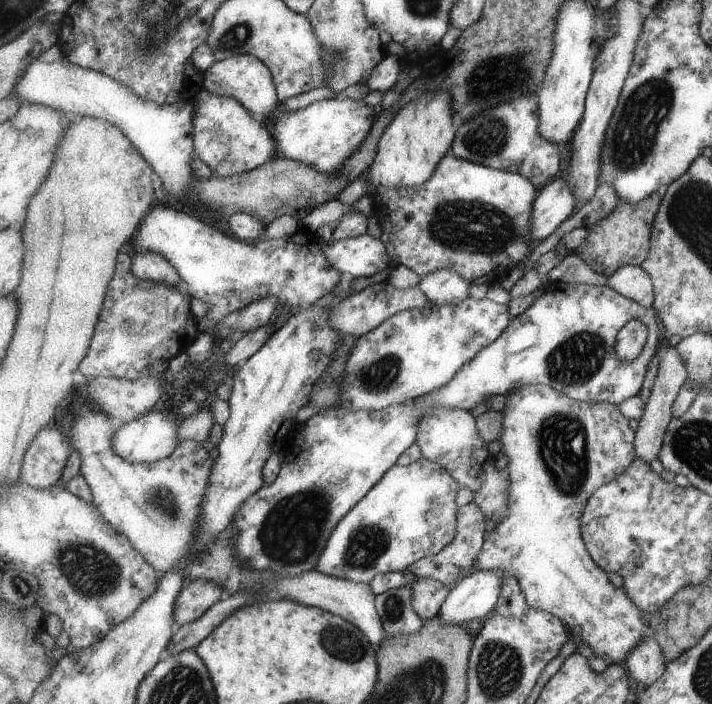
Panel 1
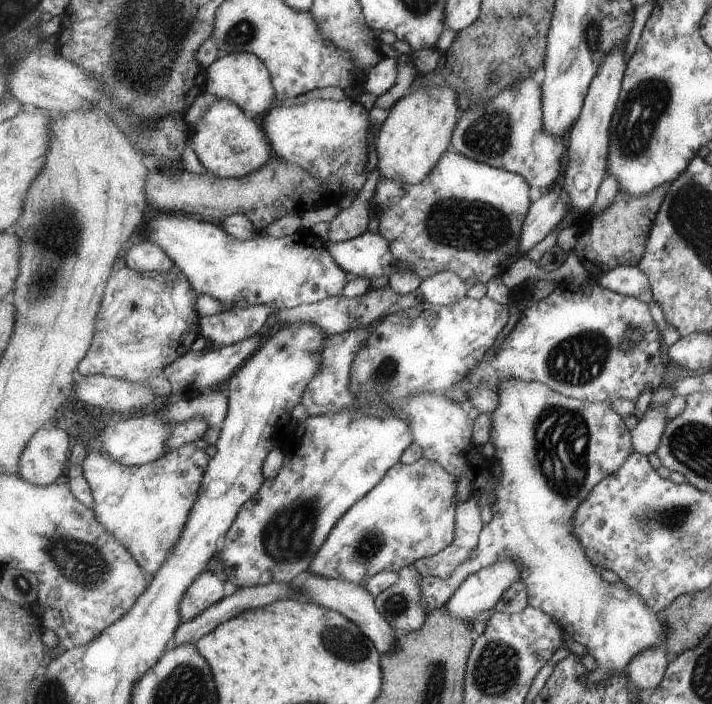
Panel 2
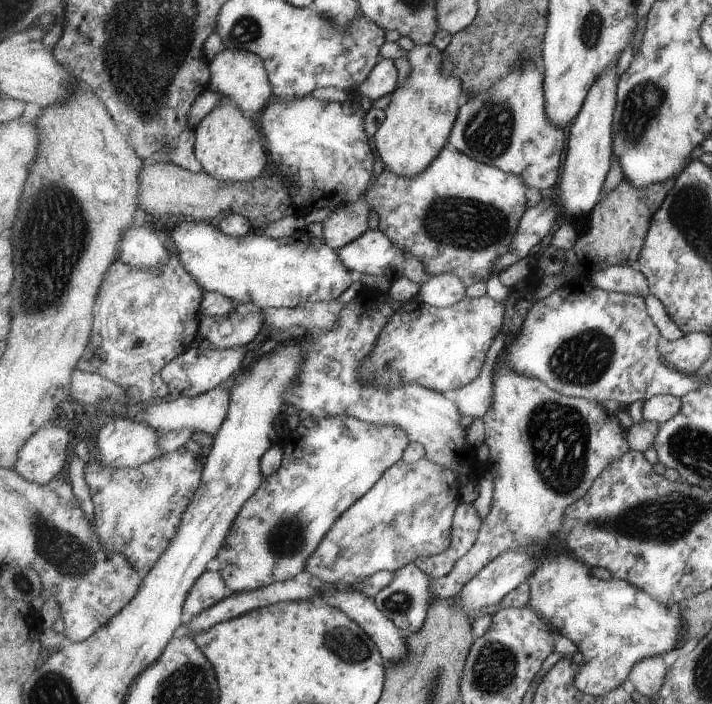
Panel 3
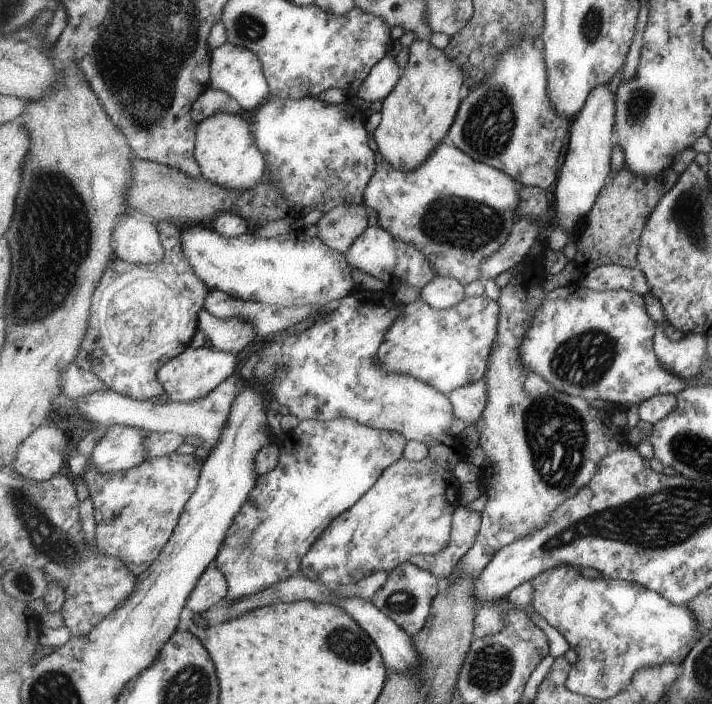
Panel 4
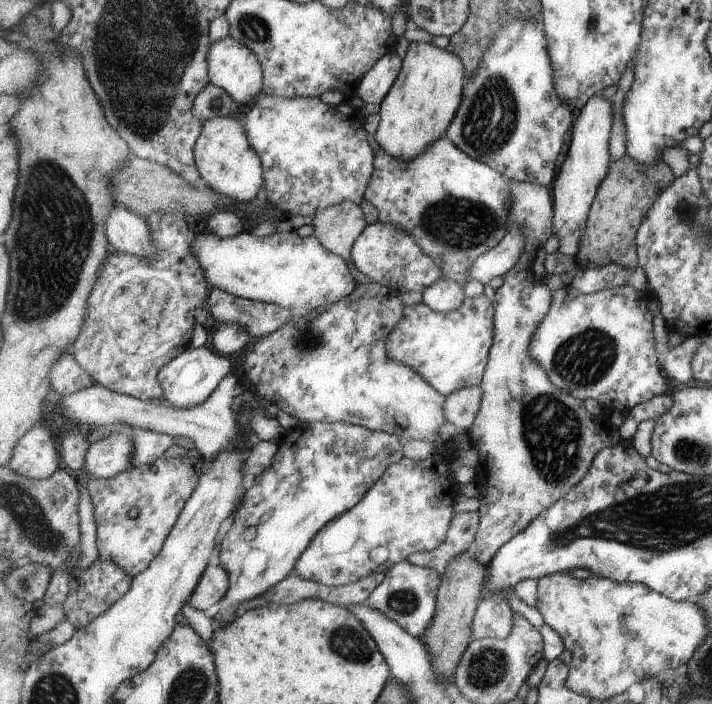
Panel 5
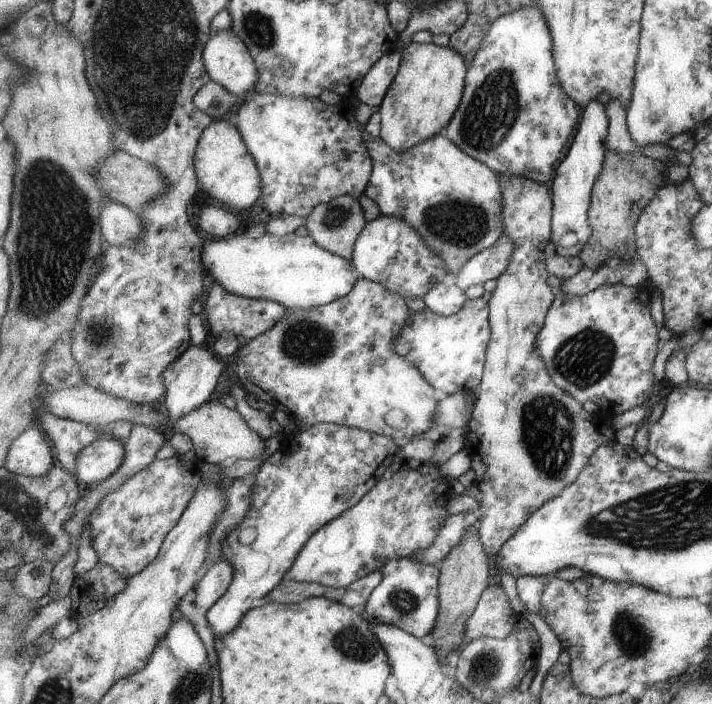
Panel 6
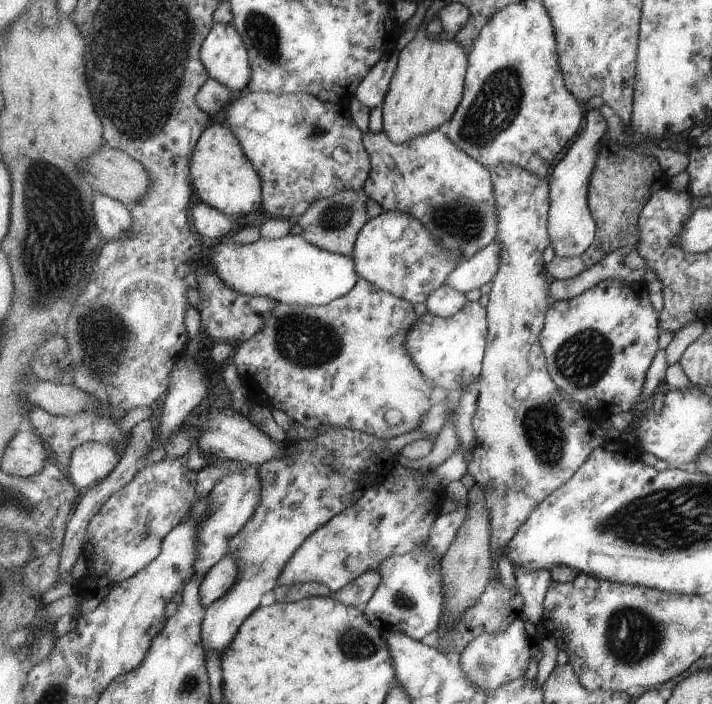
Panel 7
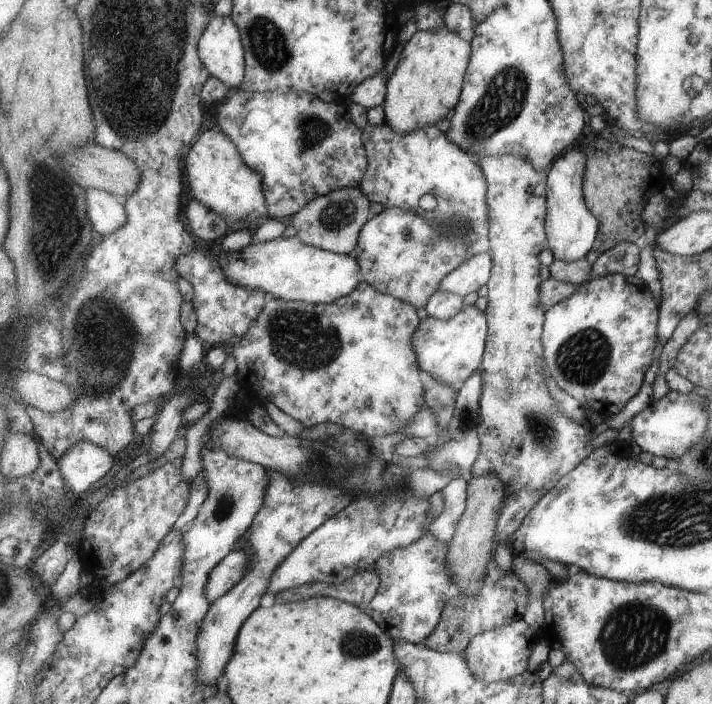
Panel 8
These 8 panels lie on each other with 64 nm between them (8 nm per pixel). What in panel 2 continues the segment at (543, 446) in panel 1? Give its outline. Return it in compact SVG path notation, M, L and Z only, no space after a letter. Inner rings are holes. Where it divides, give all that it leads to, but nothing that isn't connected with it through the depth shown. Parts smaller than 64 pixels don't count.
M511 378L511 380L505 380L501 384L501 388L498 388L500 403L499 410L495 410L491 413L493 418L493 430L491 430L490 443L495 446L496 453L493 456L493 460L497 460L500 464L502 473L497 482L497 490L495 490L495 504L491 507L493 512L492 519L484 526L481 531L481 540L479 546L473 556L469 558L467 562L463 562L461 566L457 566L456 573L450 576L448 579L442 579L437 577L424 577L424 581L421 582L421 606L425 610L425 614L431 614L433 610L437 608L445 607L445 604L451 600L451 596L459 590L459 586L463 584L473 574L479 572L484 568L489 568L501 560L513 560L521 567L521 582L527 586L529 595L529 605L533 608L541 609L547 614L553 616L553 618L559 622L559 626L565 630L568 639L575 640L586 647L587 653L590 654L597 663L597 667L593 671L589 671L589 686L607 686L609 678L613 677L615 672L626 672L629 664L632 660L635 660L639 654L643 654L643 650L649 650L649 648L657 648L662 646L667 638L669 629L665 626L663 615L653 610L652 606L649 606L648 602L645 602L644 598L641 598L637 592L633 592L629 586L625 583L609 583L603 580L601 572L595 568L595 564L589 560L587 552L585 552L584 546L581 546L581 540L577 538L577 534L573 532L576 529L577 510L579 506L589 498L589 494L593 492L593 489L603 482L605 478L609 478L610 474L615 474L617 470L621 468L629 460L629 456L635 454L635 448L633 446L632 430L627 428L625 424L625 418L613 408L611 402L594 403L576 398L566 397L557 391L554 391L552 387L543 384L542 382L525 382L524 380L517 380L517 378Z

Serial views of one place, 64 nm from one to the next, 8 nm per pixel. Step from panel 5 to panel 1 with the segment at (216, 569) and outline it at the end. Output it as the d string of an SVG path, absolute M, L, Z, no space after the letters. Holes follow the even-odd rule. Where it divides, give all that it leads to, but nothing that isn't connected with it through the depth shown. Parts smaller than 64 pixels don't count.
M192 580L192 583L185 587L177 600L174 631L177 632L181 626L187 626L191 622L199 620L207 614L207 610L223 598L223 594L231 594L217 582L205 582L205 580Z

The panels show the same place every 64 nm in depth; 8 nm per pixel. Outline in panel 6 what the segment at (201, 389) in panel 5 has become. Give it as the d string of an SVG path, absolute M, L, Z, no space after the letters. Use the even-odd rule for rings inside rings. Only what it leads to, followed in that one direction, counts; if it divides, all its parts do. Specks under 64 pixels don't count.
M210 345L205 347L189 347L167 370L165 370L166 392L160 400L160 405L177 422L179 418L187 416L189 412L197 410L212 397L219 380L226 370L225 360L218 358L211 350Z

